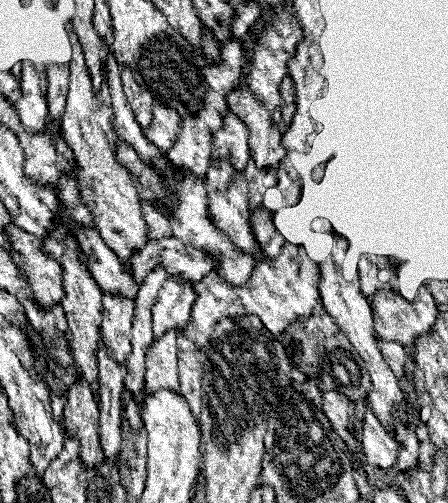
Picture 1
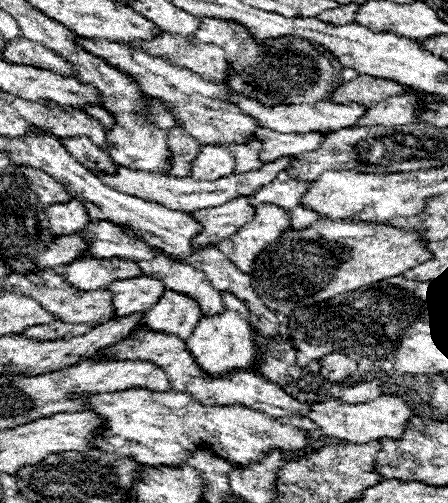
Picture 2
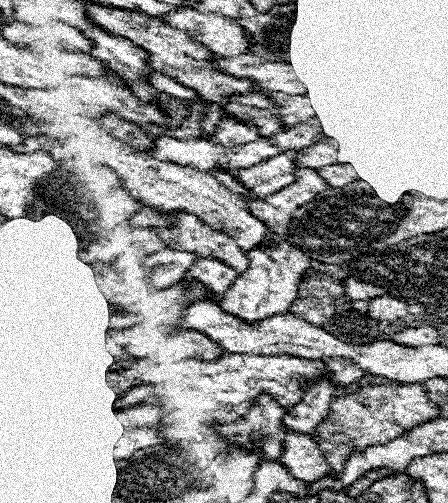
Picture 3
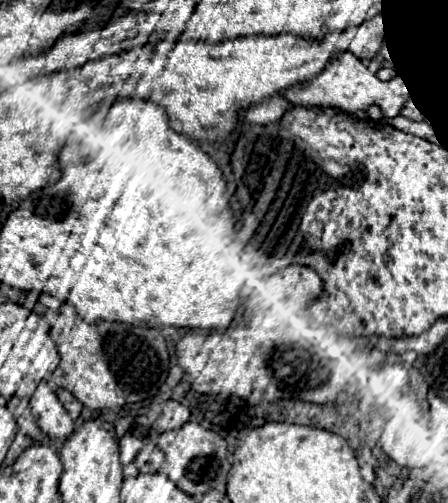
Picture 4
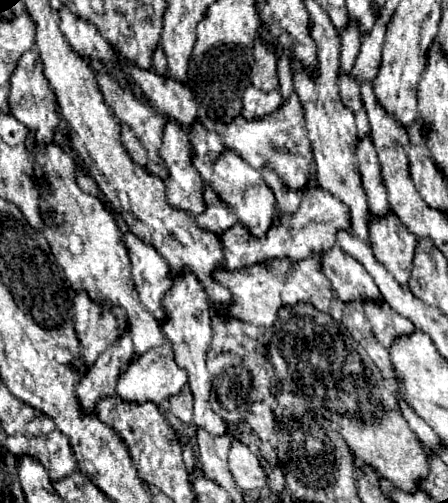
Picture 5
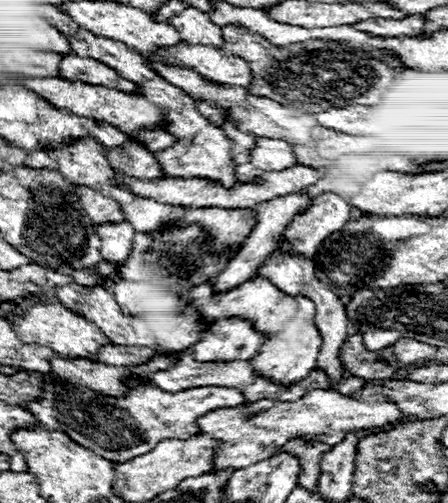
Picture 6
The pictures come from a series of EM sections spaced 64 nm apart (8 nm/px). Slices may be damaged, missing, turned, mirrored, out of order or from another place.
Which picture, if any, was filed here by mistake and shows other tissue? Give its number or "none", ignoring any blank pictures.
4

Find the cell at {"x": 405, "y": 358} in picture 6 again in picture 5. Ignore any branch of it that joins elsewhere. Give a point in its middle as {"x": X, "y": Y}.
{"x": 259, "y": 417}

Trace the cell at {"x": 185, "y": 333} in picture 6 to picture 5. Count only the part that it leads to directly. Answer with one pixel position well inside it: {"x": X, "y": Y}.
{"x": 215, "y": 218}

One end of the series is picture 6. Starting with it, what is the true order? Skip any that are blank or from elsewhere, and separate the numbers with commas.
6, 2, 3, 1, 5

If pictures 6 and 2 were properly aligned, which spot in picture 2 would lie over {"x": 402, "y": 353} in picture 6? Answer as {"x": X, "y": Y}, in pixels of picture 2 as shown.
{"x": 331, "y": 373}

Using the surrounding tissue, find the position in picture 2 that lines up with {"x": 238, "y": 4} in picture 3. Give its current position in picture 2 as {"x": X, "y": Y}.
{"x": 237, "y": 40}

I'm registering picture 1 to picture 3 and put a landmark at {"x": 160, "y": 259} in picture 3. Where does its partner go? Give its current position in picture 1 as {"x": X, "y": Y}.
{"x": 253, "y": 172}

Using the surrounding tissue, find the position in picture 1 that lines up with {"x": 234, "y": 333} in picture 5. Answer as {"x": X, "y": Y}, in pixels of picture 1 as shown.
{"x": 307, "y": 321}

